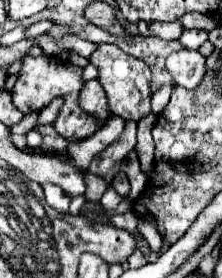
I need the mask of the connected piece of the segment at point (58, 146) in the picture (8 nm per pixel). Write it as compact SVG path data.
M44 125L38 129L44 137L44 145L38 153L46 153L46 155L66 155L66 147L68 147L68 141L64 141L64 137L60 137L52 125Z

